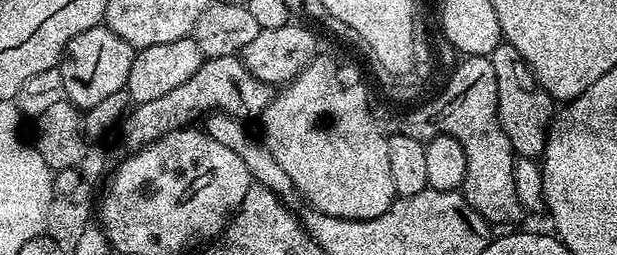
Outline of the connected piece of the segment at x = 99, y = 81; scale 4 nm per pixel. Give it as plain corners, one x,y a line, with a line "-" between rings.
106,25
86,28
86,32
78,32
70,44
66,44
64,56
60,60
59,72
64,85
64,97
75,104
77,110
83,112
94,108
113,92
125,89
130,76
130,64
134,64
136,50
122,36

